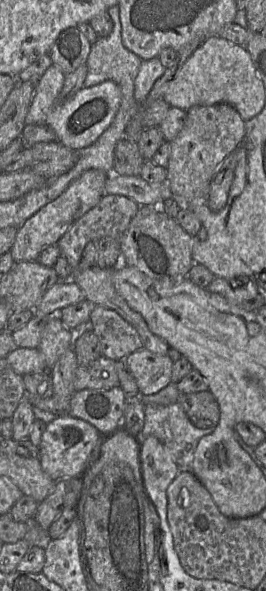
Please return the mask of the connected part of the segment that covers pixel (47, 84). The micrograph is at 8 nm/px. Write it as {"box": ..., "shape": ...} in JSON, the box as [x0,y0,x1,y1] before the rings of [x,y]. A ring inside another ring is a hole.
{"box":[25,64,122,150],"shape":[[[54,64],[47,68],[42,77],[34,84],[34,94],[25,123],[42,125],[50,129],[56,141],[71,150],[81,150],[92,145],[112,124],[122,101],[120,87],[106,81],[90,88],[82,88],[72,98],[59,102],[65,82],[65,74]]]}

